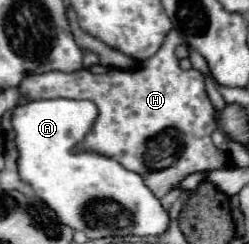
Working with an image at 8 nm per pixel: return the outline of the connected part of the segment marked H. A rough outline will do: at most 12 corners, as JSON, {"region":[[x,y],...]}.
{"region":[[171,31],[139,69],[33,73],[29,101],[93,101],[75,153],[115,159],[161,199],[227,167],[197,69]]}

